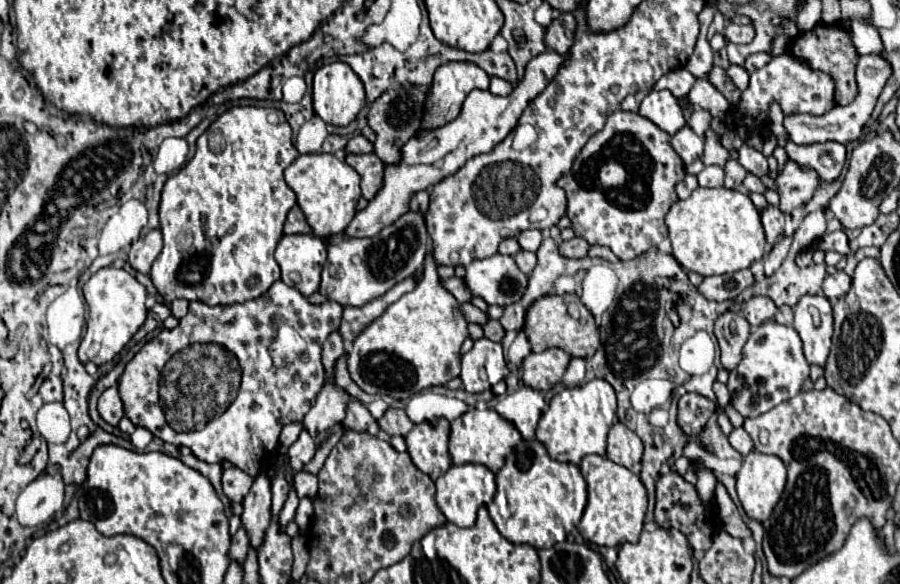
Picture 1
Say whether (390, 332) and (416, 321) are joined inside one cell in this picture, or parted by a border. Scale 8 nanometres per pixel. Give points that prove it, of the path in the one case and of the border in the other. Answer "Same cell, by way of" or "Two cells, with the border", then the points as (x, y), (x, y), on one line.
Same cell, by way of (406, 335)

